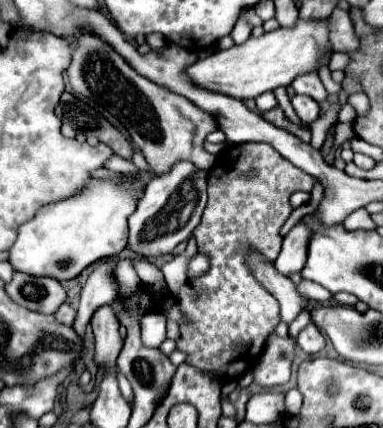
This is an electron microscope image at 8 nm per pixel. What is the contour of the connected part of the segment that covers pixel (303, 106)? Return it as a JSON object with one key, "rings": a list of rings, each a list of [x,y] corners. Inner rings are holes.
{"rings":[[[295,95],[295,97],[291,97],[291,105],[293,105],[295,113],[299,115],[299,119],[301,119],[303,123],[315,121],[317,115],[319,115],[319,111],[321,111],[321,109],[319,109],[319,103],[317,103],[315,99],[307,97],[307,95]]]}

